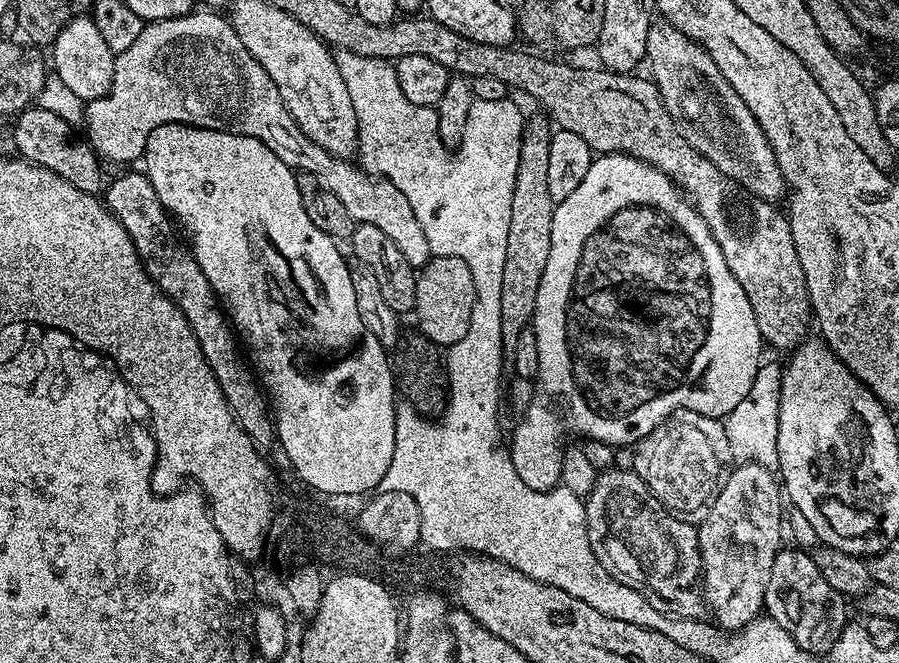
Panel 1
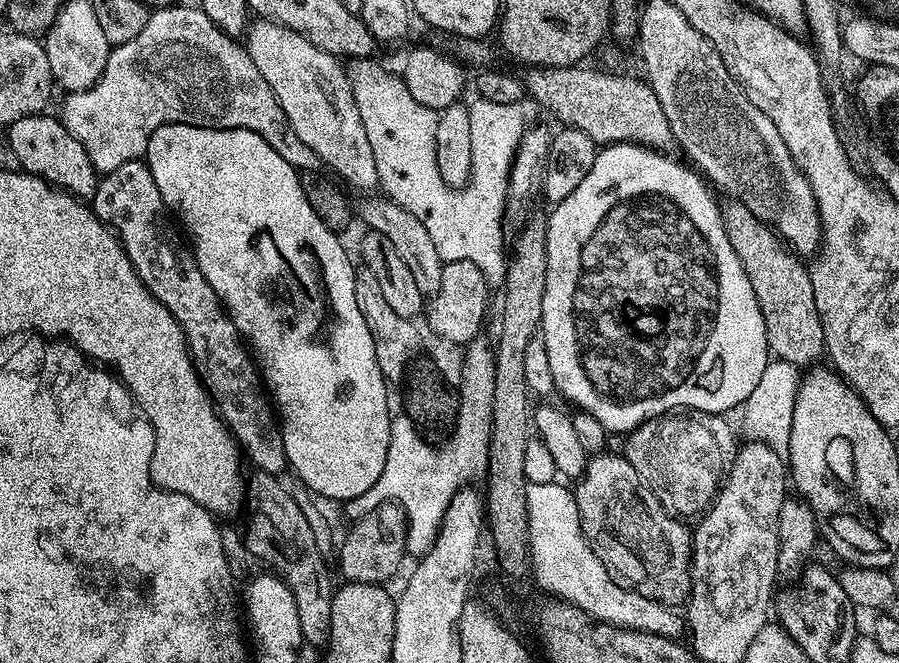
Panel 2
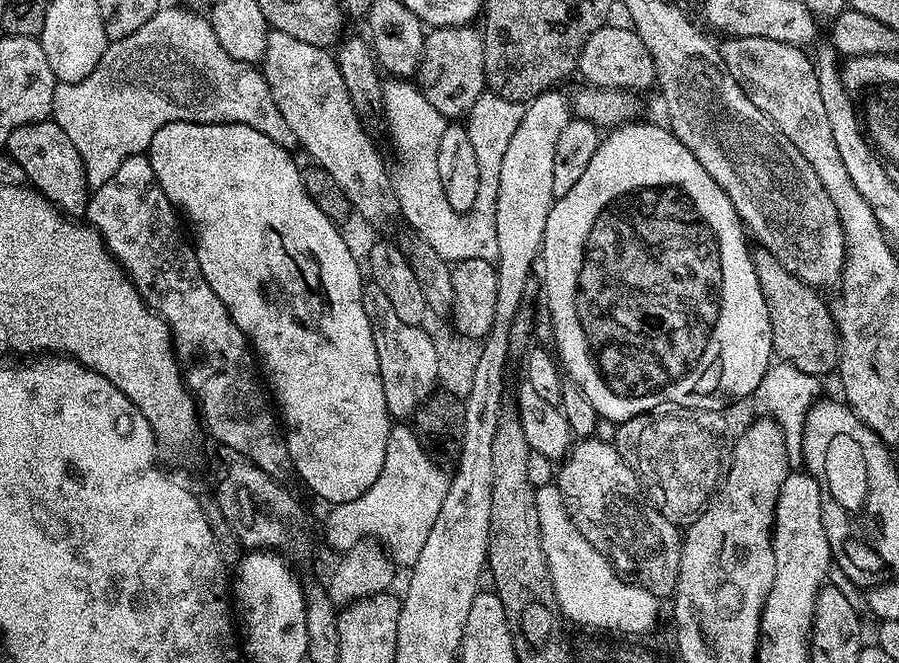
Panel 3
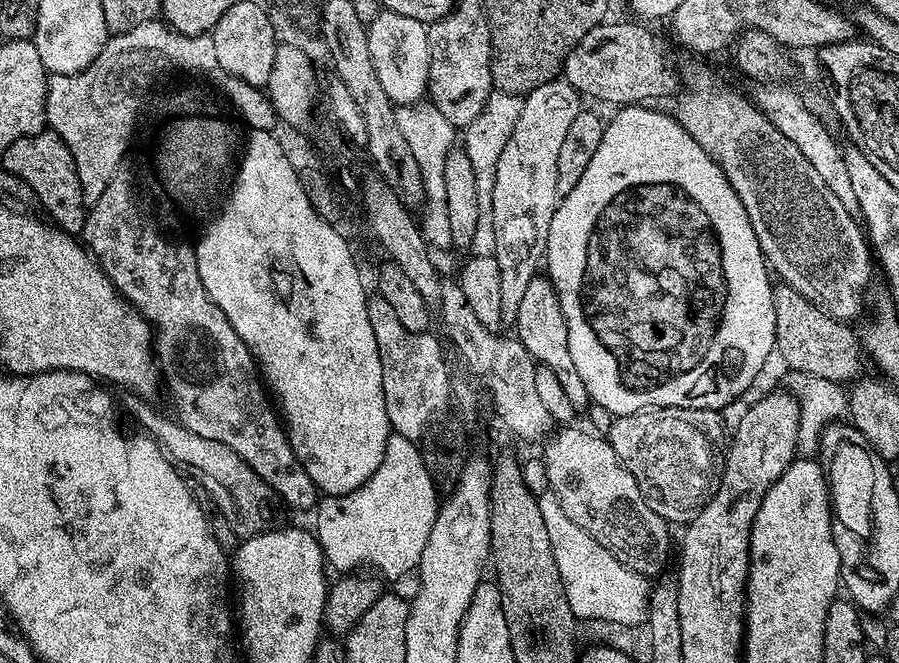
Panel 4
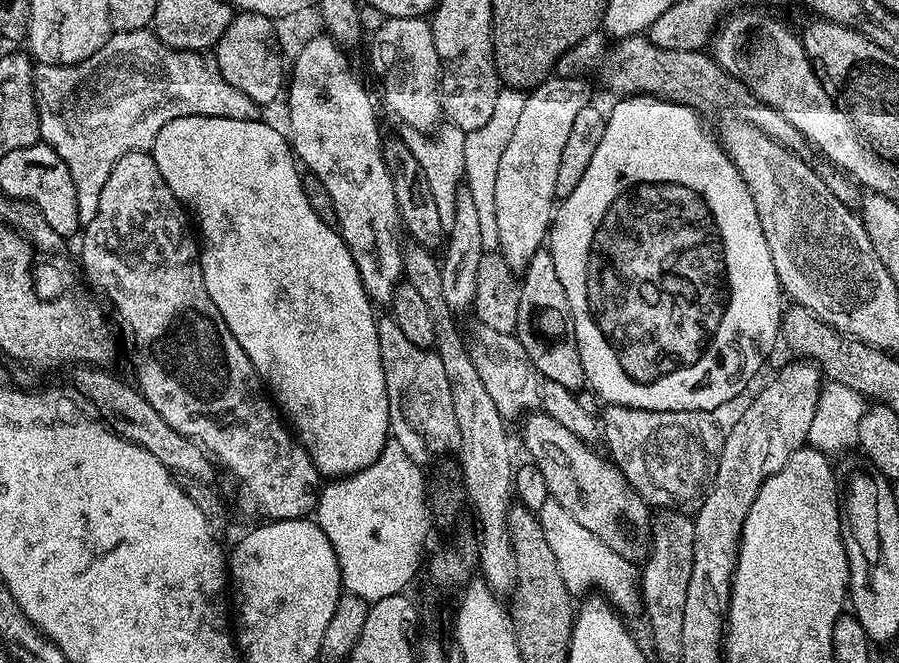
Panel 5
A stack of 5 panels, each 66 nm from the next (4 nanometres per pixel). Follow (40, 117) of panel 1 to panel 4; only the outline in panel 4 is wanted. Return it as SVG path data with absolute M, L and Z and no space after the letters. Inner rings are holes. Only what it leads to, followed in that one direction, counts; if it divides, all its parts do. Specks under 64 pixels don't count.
M45 130L18 138L18 142L10 142L2 157L2 166L10 170L10 174L18 174L18 178L30 186L35 203L40 203L48 211L47 219L55 227L74 237L83 233L84 223L88 221L88 208L82 198L82 185L78 183L78 170L66 142L62 142L56 132Z

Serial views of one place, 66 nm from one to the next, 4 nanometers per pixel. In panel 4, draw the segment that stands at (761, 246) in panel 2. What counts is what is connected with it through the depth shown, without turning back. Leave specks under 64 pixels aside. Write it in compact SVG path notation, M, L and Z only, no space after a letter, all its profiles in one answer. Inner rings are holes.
M783 282L772 289L774 298L774 330L776 331L775 353L793 368L793 373L814 378L826 378L830 382L844 386L855 381L866 365L862 355L859 337L851 332L849 325L842 320L827 316L814 302L802 298L798 290Z

